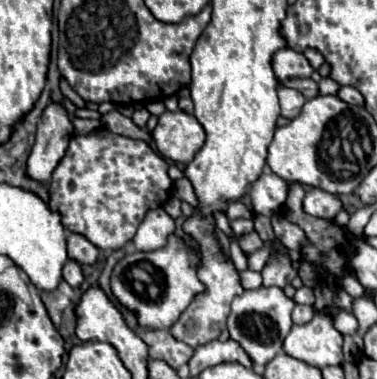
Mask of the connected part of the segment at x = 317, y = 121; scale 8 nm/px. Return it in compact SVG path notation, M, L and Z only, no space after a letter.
M320 95L316 99L310 99L304 103L300 115L296 119L292 119L286 127L278 127L274 133L274 139L268 147L267 165L270 169L286 179L286 181L294 181L294 183L302 183L302 185L310 185L310 187L320 187L328 193L352 193L356 189L358 183L338 183L332 179L330 173L326 173L324 169L320 169L318 163L317 147L319 147L322 139L322 133L328 125L328 121L336 115L340 115L348 103L344 103L342 99L338 99L336 95Z

